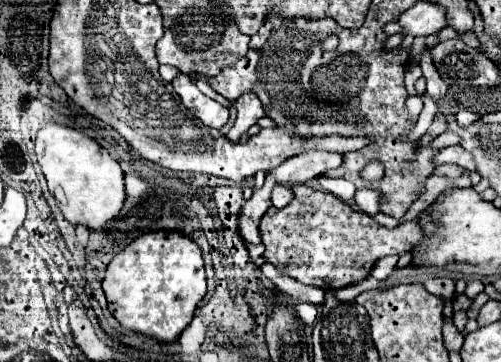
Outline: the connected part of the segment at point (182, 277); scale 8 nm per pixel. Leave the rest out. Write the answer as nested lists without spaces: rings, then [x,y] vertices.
[[[181,232],[143,234],[109,262],[103,290],[109,310],[121,326],[161,342],[173,342],[187,328],[197,302],[207,292],[201,248]]]

